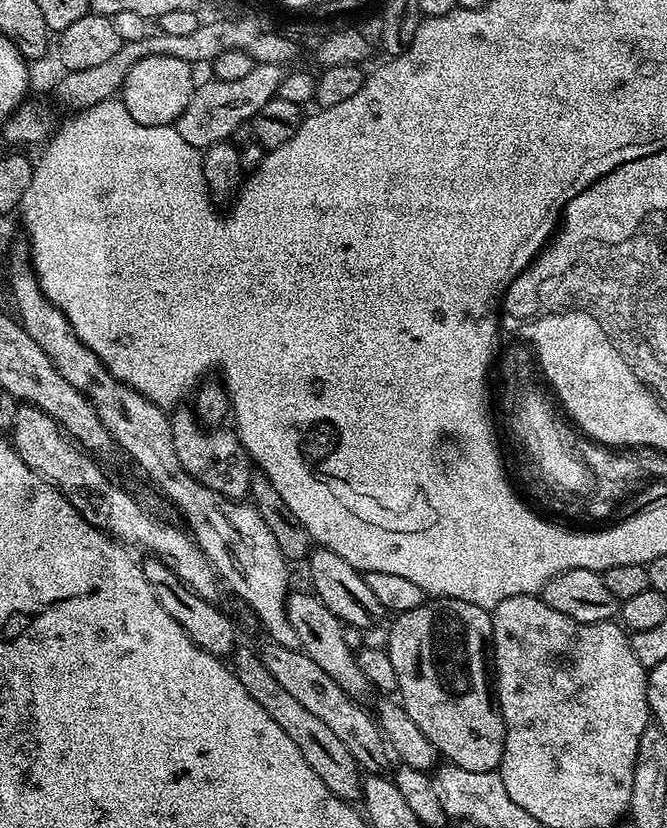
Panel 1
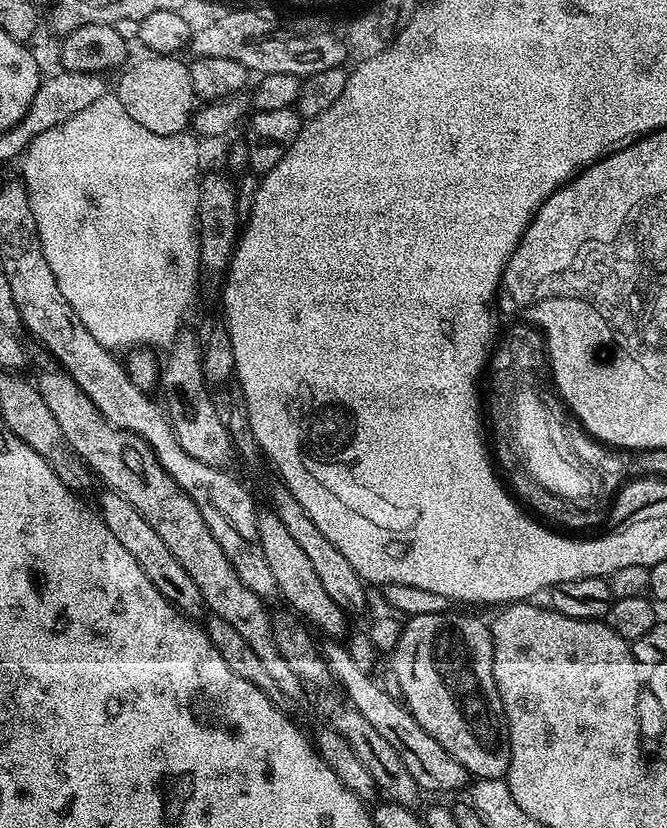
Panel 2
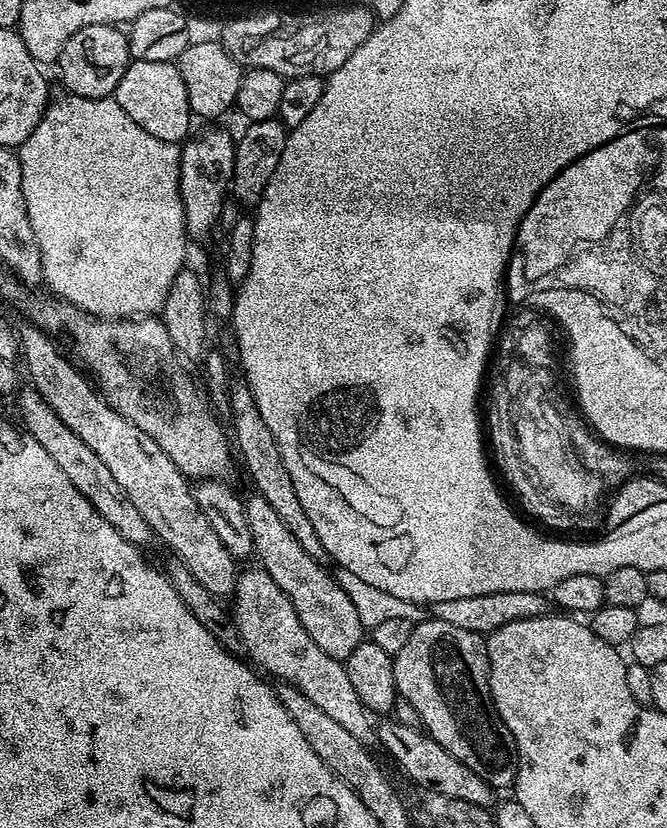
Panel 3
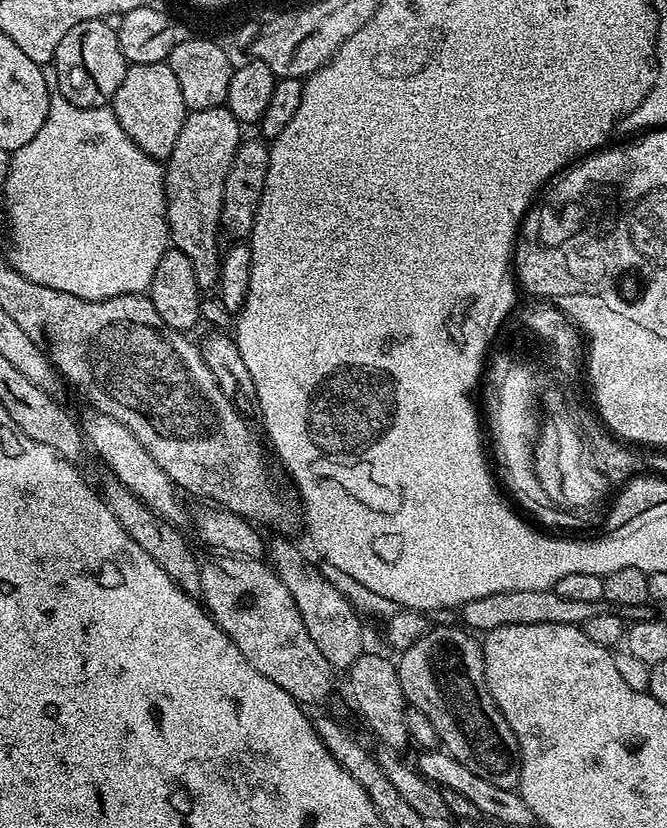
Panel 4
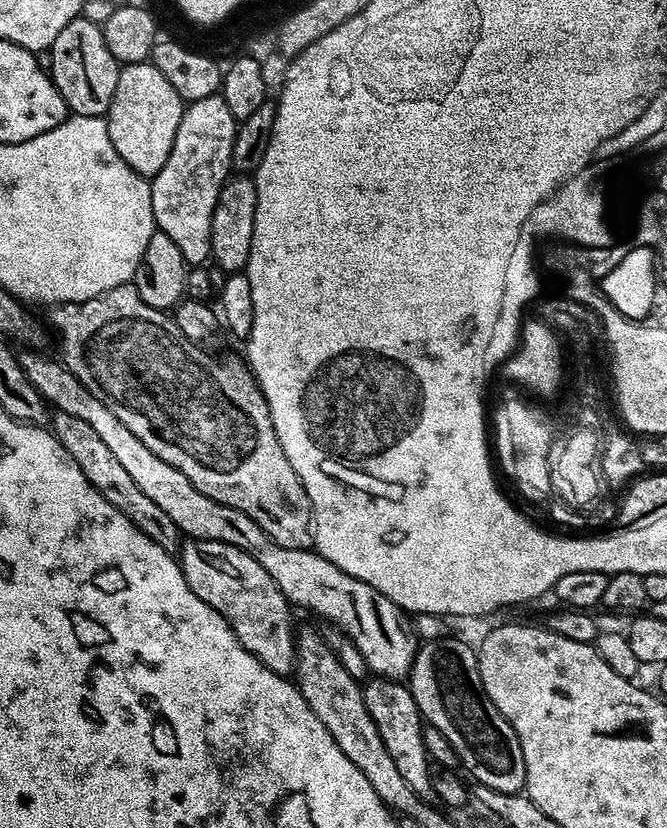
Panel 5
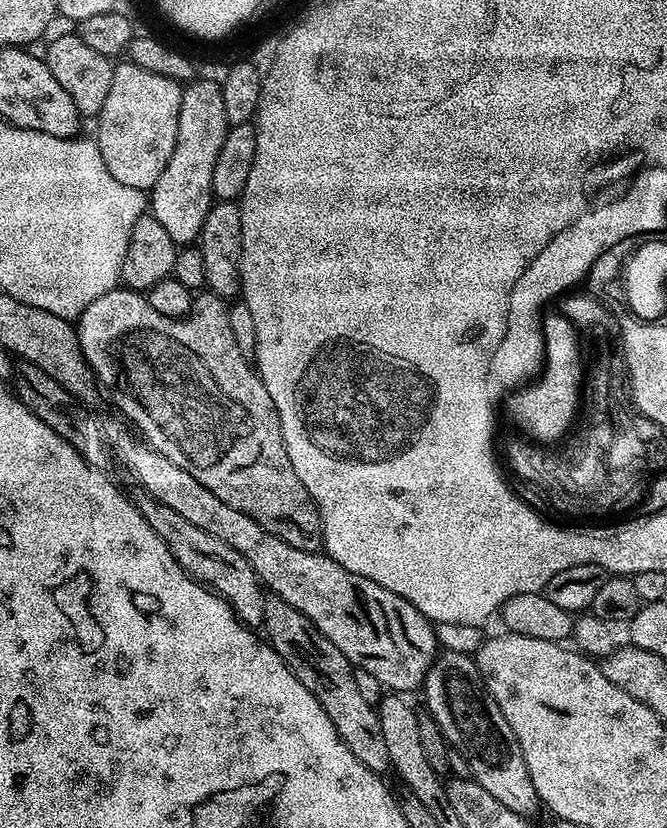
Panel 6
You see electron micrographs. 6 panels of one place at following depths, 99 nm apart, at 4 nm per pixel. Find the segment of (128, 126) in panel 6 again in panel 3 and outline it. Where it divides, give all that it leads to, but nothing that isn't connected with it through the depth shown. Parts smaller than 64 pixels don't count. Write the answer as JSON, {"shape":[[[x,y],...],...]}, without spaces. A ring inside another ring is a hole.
{"shape":[[[132,60],[118,82],[114,99],[146,134],[154,134],[154,138],[167,144],[180,144],[188,139],[188,127],[194,123],[194,117],[186,98],[186,82],[182,82],[182,74],[175,63]]]}

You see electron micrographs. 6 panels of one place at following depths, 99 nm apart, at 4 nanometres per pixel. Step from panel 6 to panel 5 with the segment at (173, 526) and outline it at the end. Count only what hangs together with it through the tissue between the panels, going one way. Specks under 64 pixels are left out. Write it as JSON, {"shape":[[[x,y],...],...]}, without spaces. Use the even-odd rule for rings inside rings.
{"shape":[[[188,538],[181,543],[178,550],[178,563],[190,590],[226,618],[227,624],[230,625],[232,632],[246,650],[250,650],[268,669],[274,670],[275,673],[289,675],[293,671],[295,667],[295,633],[292,629],[290,630],[292,606],[270,574],[267,574],[254,558],[238,547],[230,546],[229,543]]]}

